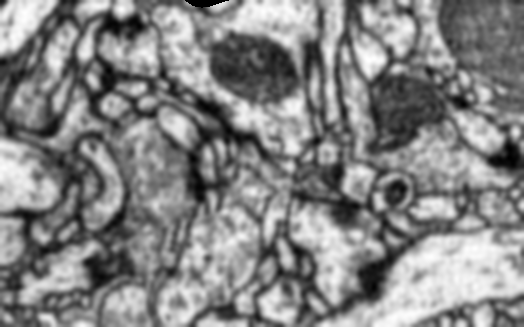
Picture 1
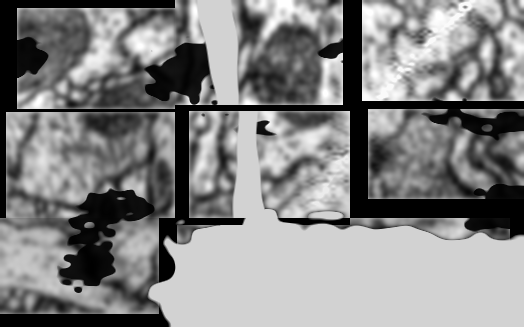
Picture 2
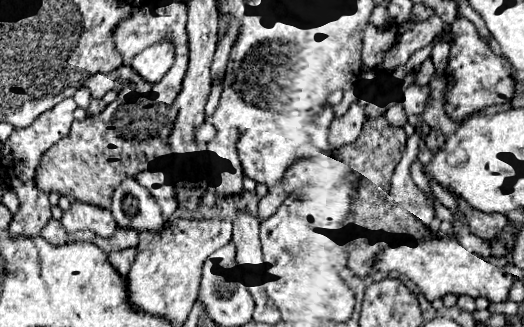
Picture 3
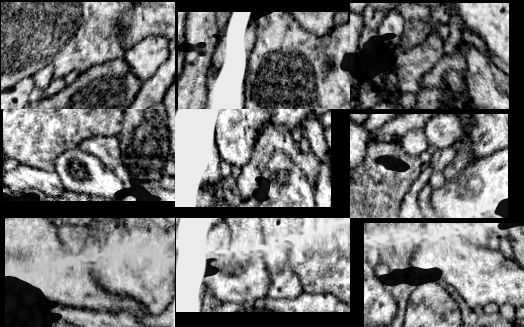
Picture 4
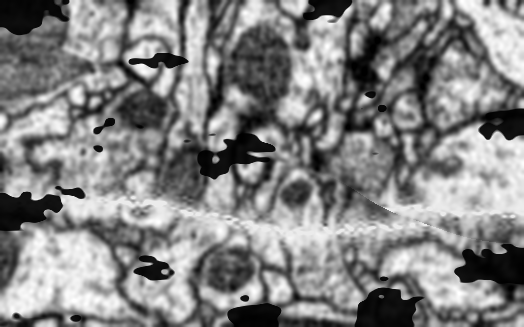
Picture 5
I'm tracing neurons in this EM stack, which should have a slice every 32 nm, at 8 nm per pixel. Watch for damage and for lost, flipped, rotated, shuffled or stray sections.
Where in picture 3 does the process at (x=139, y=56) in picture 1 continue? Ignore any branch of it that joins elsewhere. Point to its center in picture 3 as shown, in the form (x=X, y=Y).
(x=385, y=50)

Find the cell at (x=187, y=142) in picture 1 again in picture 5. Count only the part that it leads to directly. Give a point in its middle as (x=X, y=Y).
(x=269, y=62)

